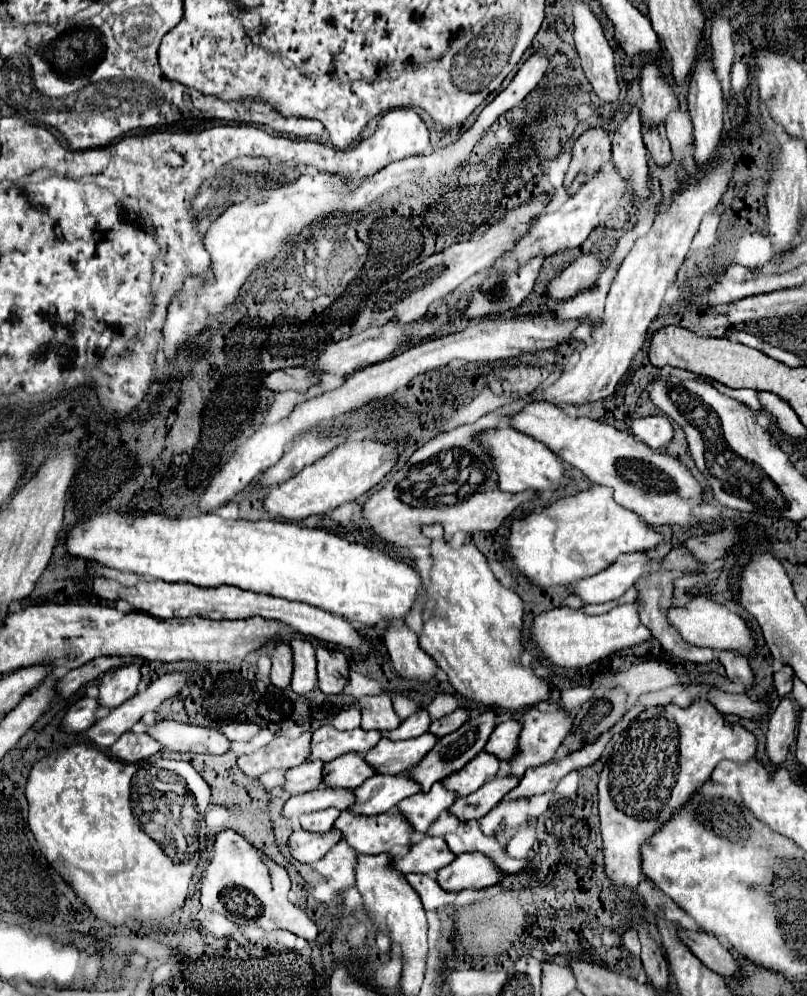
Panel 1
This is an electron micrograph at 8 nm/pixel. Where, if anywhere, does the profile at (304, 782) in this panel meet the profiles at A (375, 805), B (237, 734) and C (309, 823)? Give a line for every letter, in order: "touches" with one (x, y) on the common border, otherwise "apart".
A: apart
B: apart
C: apart

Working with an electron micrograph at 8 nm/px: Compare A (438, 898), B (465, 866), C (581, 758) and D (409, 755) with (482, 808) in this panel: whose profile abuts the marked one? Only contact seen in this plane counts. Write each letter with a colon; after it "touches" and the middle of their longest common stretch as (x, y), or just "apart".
A: apart
B: apart
C: touches (512, 788)
D: apart

